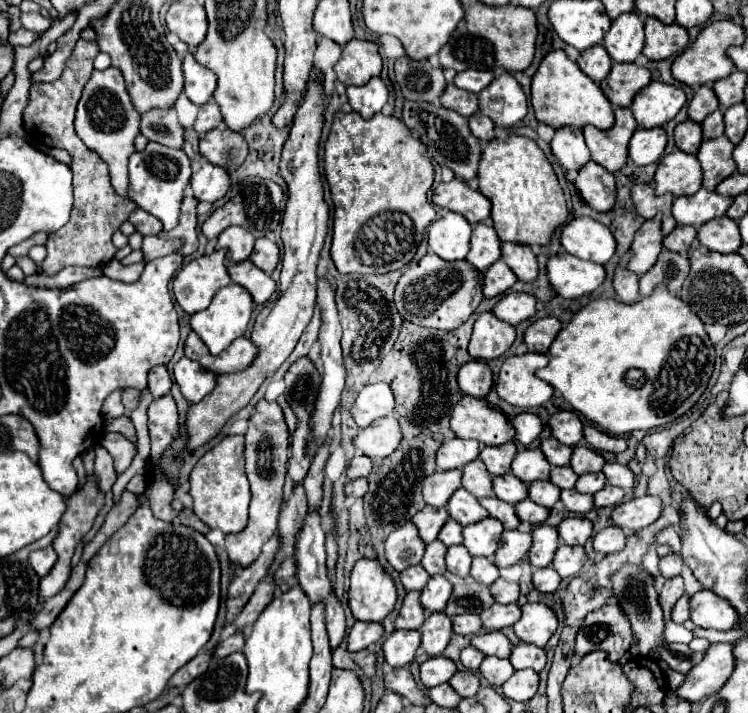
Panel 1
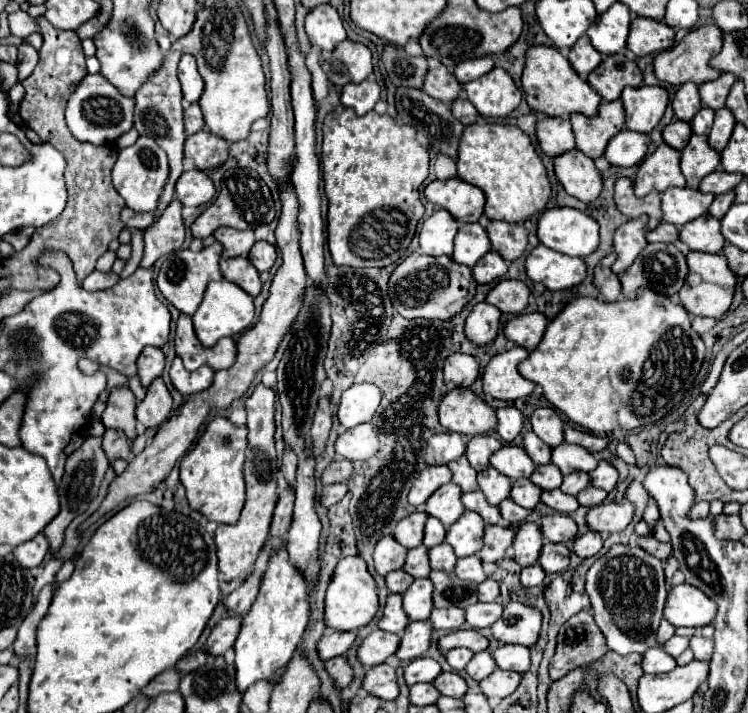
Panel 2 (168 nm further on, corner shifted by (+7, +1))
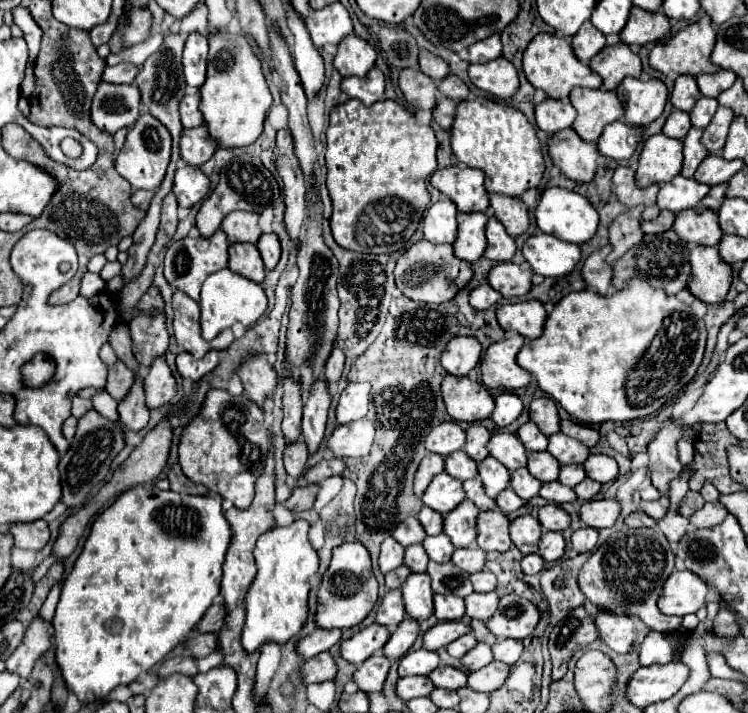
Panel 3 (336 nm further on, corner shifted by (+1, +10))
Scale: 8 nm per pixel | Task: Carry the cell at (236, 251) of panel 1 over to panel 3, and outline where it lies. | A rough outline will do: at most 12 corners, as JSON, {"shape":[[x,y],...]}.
{"shape":[[231,211],[221,229],[228,241],[257,243],[259,215]]}

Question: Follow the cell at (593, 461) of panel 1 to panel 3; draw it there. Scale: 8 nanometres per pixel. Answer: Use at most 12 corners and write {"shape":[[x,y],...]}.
{"shape":[[549,435],[547,451],[561,463],[583,463],[589,449],[563,435]]}

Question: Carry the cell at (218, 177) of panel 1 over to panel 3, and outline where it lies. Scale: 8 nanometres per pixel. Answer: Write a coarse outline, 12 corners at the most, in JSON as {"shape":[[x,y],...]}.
{"shape":[[185,165],[175,171],[179,207],[205,199],[209,177]]}

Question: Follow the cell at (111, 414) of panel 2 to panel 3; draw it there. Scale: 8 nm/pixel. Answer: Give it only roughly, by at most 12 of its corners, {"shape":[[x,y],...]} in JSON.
{"shape":[[123,361],[109,367],[107,391],[121,401],[135,381]]}

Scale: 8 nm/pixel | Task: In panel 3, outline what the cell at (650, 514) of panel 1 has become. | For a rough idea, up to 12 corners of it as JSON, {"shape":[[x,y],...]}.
{"shape":[[593,499],[581,505],[587,527],[615,525],[621,507],[615,499]]}

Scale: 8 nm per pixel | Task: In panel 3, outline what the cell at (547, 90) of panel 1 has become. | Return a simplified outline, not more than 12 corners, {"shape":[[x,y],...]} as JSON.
{"shape":[[539,33],[523,73],[555,99],[601,77],[573,55],[569,39]]}

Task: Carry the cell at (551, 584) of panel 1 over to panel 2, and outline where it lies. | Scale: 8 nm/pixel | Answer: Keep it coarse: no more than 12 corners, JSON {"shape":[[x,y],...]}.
{"shape":[[539,564],[521,570],[521,584],[525,588],[539,586],[545,570]]}

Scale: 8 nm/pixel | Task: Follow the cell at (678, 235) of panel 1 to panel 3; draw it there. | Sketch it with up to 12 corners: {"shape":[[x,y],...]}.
{"shape":[[661,211],[641,223],[643,233],[663,233],[673,227],[675,213]]}

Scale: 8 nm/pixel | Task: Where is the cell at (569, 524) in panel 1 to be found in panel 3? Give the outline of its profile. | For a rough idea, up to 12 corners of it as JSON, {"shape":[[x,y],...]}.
{"shape":[[555,503],[539,507],[547,531],[565,531],[569,515]]}

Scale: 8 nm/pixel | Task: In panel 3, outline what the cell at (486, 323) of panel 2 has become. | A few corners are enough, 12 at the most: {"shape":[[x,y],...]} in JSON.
{"shape":[[487,283],[475,287],[469,295],[477,311],[491,307],[501,299]]}

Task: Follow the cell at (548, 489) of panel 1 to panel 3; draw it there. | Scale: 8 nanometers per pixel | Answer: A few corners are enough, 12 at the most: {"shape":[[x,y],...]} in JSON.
{"shape":[[525,469],[511,473],[511,489],[529,501],[541,483]]}

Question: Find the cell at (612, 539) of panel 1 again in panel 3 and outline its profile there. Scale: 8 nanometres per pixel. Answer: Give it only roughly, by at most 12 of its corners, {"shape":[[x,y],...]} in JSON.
{"shape":[[581,527],[571,535],[577,553],[589,553],[597,545],[597,529]]}

